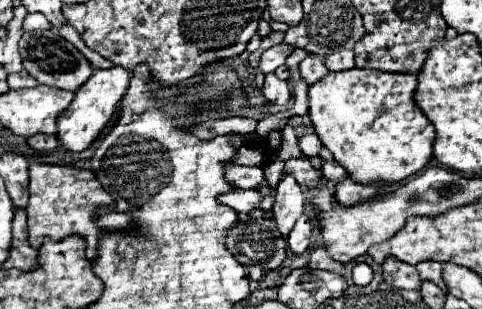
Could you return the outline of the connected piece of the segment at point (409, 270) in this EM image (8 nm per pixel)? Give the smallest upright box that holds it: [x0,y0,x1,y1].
[382,258,422,290]

